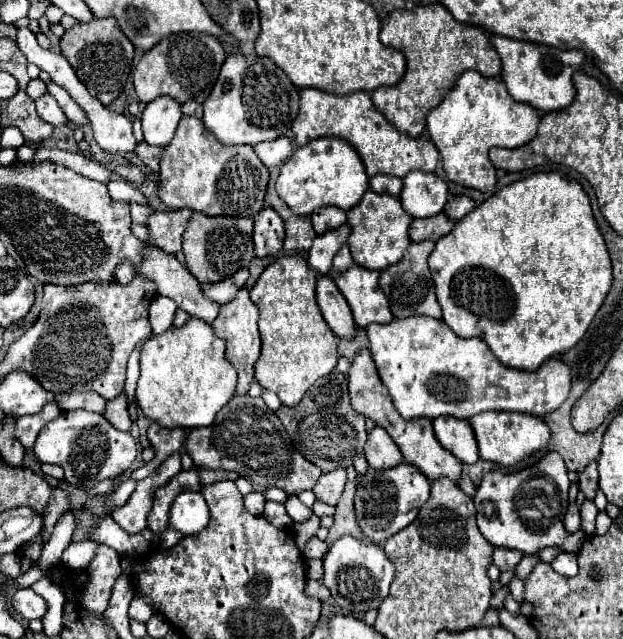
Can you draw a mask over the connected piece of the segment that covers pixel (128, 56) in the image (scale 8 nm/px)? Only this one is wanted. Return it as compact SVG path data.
M92 19L88 23L78 23L76 27L68 29L60 39L60 51L72 63L74 69L80 67L78 79L104 105L110 105L122 93L132 71L134 45L116 27L114 19Z

